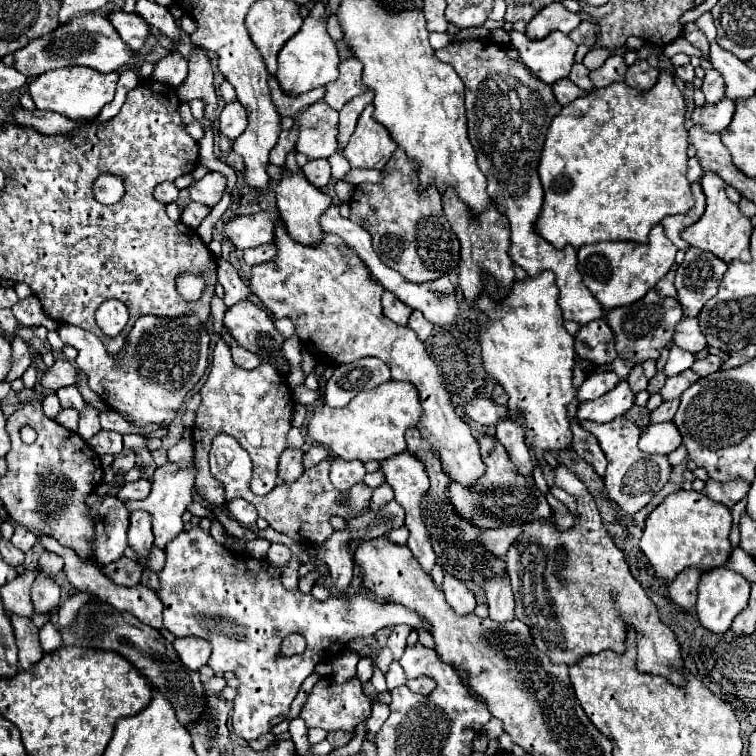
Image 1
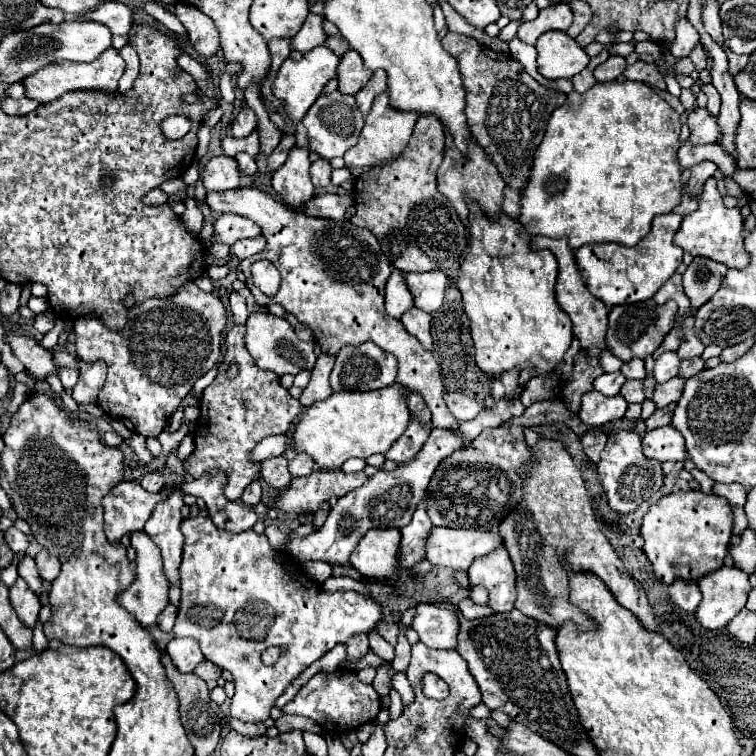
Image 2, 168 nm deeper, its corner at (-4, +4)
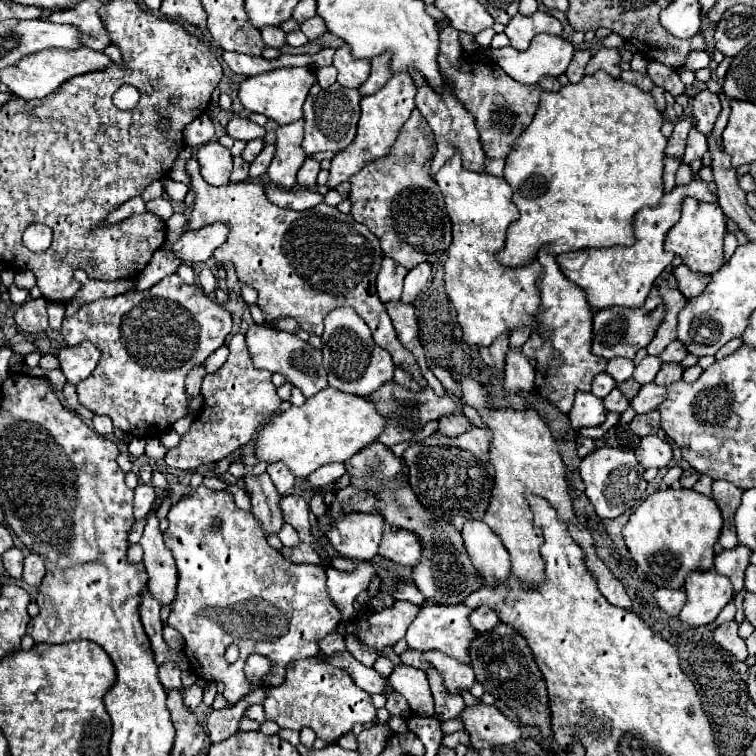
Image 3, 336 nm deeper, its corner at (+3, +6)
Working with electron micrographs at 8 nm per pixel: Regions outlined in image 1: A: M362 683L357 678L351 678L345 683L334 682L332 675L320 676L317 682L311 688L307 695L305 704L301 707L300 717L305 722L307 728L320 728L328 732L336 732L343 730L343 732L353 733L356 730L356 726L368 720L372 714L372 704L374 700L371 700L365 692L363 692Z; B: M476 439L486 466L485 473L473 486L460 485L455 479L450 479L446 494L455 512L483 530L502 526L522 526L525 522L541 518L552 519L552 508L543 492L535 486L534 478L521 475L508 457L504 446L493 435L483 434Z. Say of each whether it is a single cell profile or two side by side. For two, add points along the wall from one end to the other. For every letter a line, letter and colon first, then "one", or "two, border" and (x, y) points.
A: one
B: one

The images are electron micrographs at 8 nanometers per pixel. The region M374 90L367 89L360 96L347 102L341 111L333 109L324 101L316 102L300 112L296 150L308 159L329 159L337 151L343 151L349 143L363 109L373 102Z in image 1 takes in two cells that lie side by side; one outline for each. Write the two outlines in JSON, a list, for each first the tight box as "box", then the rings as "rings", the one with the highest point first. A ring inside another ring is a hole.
[{"box":[338,89,374,151],"rings":[[[367,89],[365,93],[360,96],[355,96],[351,101],[347,102],[340,111],[340,118],[338,124],[338,142],[339,151],[343,151],[345,146],[349,143],[353,131],[355,131],[356,124],[363,109],[373,102],[374,90]]]},{"box":[296,101,340,159],"rings":[[[324,101],[300,112],[296,150],[308,159],[329,159],[339,151],[338,124],[340,111]]]}]

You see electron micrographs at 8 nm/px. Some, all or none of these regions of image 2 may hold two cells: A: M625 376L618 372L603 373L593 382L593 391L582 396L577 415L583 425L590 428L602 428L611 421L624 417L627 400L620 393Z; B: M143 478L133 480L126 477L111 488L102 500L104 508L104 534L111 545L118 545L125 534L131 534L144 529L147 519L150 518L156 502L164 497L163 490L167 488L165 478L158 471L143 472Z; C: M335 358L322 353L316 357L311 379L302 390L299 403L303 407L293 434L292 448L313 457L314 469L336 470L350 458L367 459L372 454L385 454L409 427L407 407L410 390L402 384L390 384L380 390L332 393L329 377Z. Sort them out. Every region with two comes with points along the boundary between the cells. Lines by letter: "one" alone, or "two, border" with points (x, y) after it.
A: two, border (593, 389), (597, 389), (605, 395), (620, 393)
B: two, border (139, 479), (140, 485), (144, 489), (151, 492), (162, 492)
C: two, border (332, 393), (325, 399), (315, 401), (303, 409)

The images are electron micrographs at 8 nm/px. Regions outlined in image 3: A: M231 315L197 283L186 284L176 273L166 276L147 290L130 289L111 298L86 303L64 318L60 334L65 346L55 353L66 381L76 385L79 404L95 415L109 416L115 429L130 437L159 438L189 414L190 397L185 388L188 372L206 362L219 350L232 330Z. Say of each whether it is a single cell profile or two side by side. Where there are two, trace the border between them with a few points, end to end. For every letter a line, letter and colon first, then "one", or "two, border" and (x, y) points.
A: two, border (66, 345), (88, 339), (100, 351), (95, 368), (77, 385)

